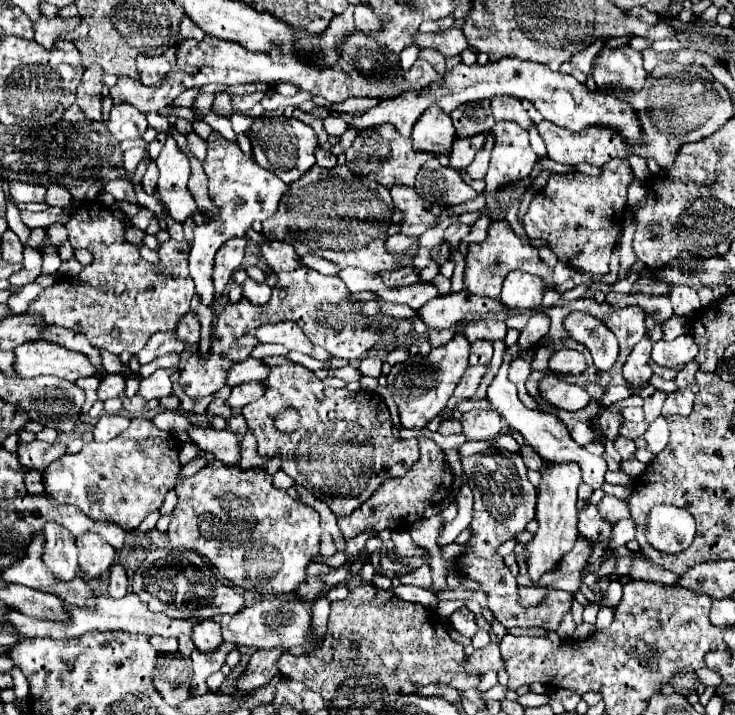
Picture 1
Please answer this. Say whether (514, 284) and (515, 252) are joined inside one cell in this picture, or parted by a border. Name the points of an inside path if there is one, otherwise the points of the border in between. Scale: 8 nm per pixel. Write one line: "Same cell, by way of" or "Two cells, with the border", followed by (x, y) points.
Two cells, with the border (498, 299), (505, 277), (511, 271), (526, 271), (536, 275), (545, 283), (546, 290)

